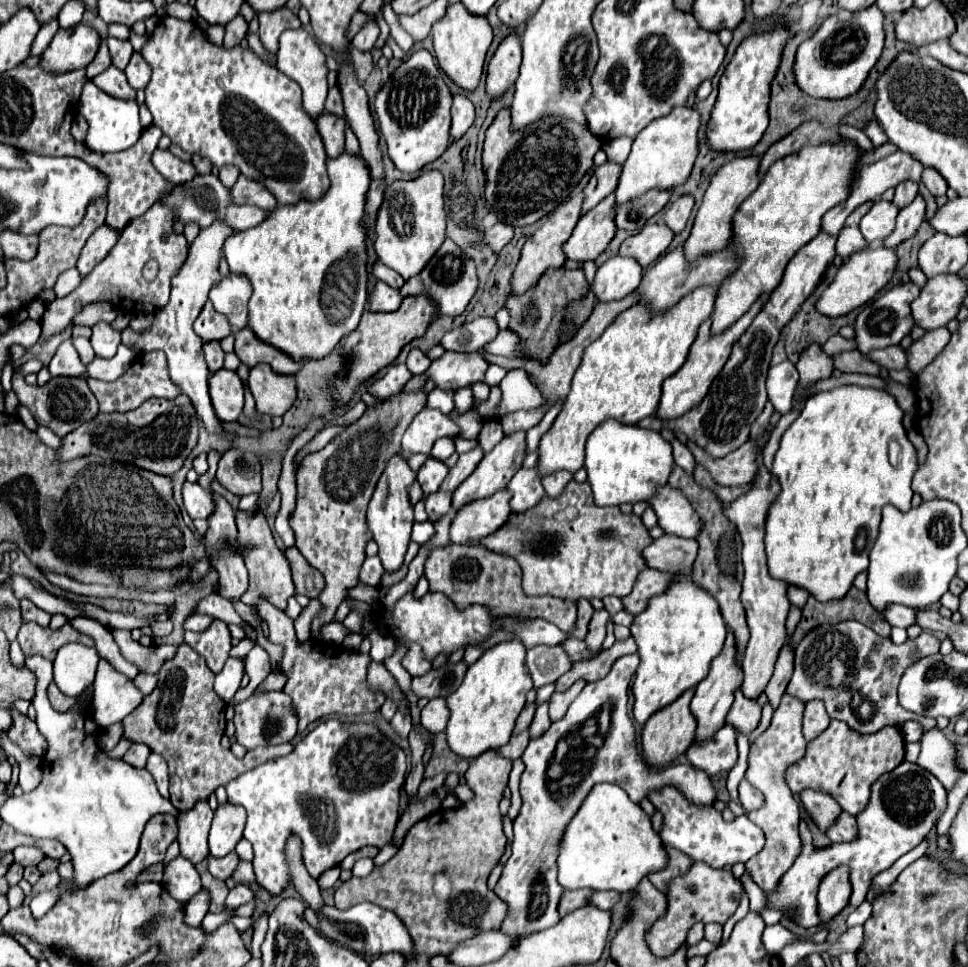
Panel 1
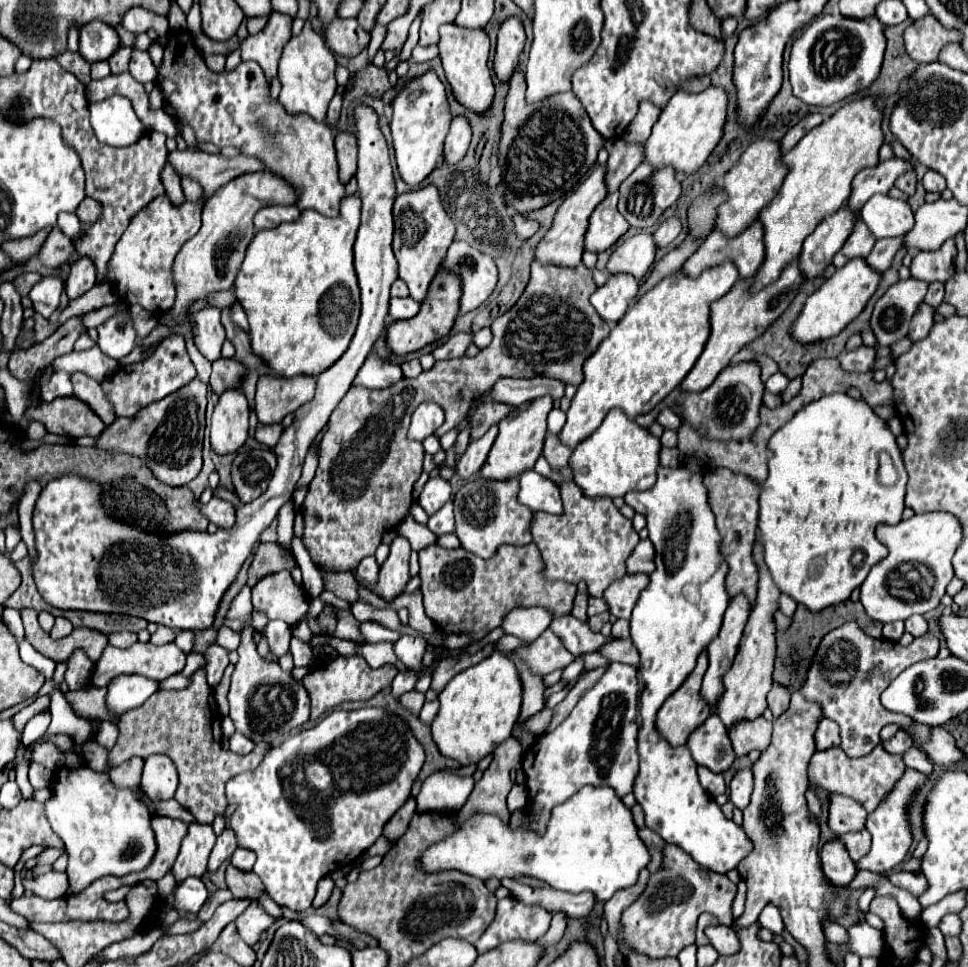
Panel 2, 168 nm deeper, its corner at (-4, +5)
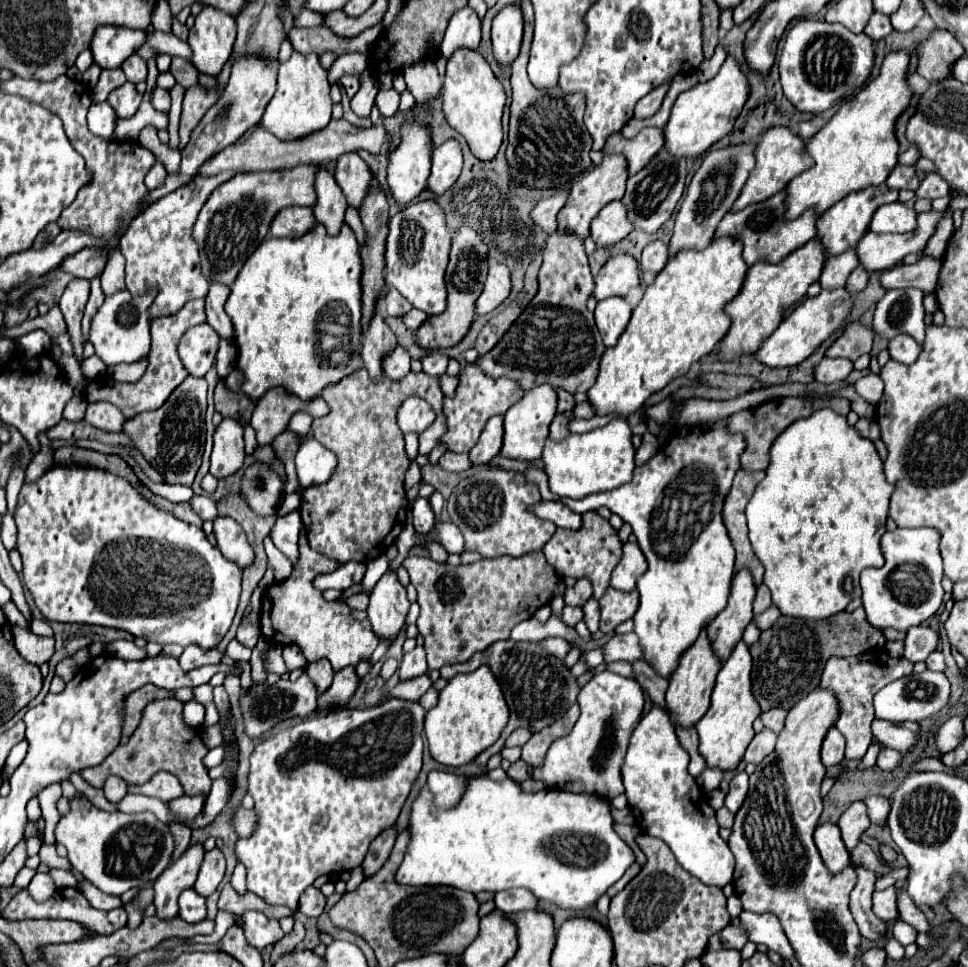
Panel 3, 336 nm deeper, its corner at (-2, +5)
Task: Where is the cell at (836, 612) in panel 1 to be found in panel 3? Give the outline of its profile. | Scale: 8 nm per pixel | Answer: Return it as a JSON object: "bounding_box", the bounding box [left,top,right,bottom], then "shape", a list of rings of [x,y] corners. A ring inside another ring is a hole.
{"bounding_box":[751,607,887,709],"shape":[[[861,607],[855,609],[853,613],[841,611],[839,615],[833,615],[831,619],[815,621],[815,623],[811,623],[811,627],[805,619],[779,617],[775,627],[769,627],[767,631],[763,631],[761,639],[755,645],[751,645],[751,651],[753,651],[753,695],[763,709],[769,709],[769,707],[791,709],[805,693],[809,693],[811,689],[815,689],[819,685],[819,677],[823,673],[825,661],[831,655],[859,655],[859,653],[865,653],[875,647],[881,649],[885,645],[885,641],[887,639],[883,635],[883,631],[873,629],[867,623],[865,611]]]}

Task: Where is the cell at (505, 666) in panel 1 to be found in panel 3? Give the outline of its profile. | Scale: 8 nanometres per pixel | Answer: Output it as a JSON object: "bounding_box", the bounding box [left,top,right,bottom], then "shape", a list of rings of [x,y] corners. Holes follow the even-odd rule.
{"bounding_box":[425,667,509,767],"shape":[[[487,667],[473,673],[455,675],[439,693],[439,703],[425,715],[425,733],[431,757],[443,765],[459,767],[471,763],[481,751],[491,747],[509,721],[509,707],[503,699],[499,681]]]}

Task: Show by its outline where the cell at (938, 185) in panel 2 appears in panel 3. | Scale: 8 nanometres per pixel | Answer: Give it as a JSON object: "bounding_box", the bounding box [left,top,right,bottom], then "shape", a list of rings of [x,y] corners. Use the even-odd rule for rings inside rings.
{"bounding_box":[915,173,949,199],"shape":[[[927,173],[927,177],[921,181],[919,189],[915,191],[917,197],[929,197],[929,199],[937,199],[937,197],[945,197],[949,195],[949,185],[943,177],[939,177],[937,173]]]}

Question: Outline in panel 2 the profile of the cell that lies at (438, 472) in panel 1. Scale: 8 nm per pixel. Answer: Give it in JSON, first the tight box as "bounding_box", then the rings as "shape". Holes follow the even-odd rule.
{"bounding_box":[417,477,451,517],"shape":[[[433,477],[433,479],[427,481],[427,485],[423,487],[417,501],[425,509],[425,513],[431,517],[433,513],[437,513],[449,501],[449,495],[451,495],[449,483],[441,477]]]}

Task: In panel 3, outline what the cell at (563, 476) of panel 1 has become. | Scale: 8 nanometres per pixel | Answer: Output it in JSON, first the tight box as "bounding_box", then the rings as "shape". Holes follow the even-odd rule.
{"bounding_box":[549,413,571,441],"shape":[[[557,413],[555,419],[553,419],[553,423],[551,423],[549,439],[551,441],[563,441],[563,439],[567,439],[567,435],[571,435],[569,429],[567,429],[567,417],[561,415],[561,413]]]}

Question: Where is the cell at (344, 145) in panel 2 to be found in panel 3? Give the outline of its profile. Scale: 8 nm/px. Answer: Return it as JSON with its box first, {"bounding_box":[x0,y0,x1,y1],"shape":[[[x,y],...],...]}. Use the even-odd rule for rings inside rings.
{"bounding_box":[333,151,371,207],"shape":[[[355,151],[341,155],[335,163],[333,175],[339,187],[343,189],[349,205],[359,207],[367,193],[367,187],[371,185],[371,171],[367,163]]]}

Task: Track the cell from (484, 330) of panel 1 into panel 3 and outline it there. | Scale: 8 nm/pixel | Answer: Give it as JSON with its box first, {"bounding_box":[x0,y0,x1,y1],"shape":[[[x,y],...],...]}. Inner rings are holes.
{"bounding_box":[421,351,449,375],"shape":[[[433,351],[433,353],[425,355],[421,359],[421,363],[423,363],[423,371],[425,373],[429,373],[429,375],[443,375],[445,369],[447,369],[447,363],[449,363],[449,355]]]}

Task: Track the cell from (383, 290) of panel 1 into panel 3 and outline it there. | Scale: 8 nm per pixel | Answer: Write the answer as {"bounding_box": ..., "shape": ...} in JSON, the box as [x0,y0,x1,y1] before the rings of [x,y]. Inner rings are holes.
{"bounding_box":[401,309,427,329],"shape":[[[411,309],[411,311],[407,311],[401,319],[403,319],[403,323],[405,323],[409,329],[417,329],[417,327],[427,319],[427,315],[425,315],[423,311],[419,311],[419,309]]]}

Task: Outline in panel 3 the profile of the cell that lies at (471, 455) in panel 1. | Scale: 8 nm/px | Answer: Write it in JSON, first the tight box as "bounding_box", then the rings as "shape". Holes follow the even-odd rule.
{"bounding_box":[469,417,503,467],"shape":[[[491,417],[489,423],[485,425],[479,443],[469,451],[469,459],[473,467],[489,463],[501,449],[501,439],[503,439],[503,417]]]}

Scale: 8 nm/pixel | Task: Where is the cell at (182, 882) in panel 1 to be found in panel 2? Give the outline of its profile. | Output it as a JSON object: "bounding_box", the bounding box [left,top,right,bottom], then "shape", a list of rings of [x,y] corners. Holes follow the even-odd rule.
{"bounding_box":[175,879,207,913],"shape":[[[185,879],[175,887],[175,909],[187,913],[199,913],[203,903],[207,901],[207,889],[201,879]]]}

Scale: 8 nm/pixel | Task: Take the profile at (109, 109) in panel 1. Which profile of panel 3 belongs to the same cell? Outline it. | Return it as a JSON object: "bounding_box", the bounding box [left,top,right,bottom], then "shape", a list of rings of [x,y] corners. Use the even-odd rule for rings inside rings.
{"bounding_box":[87,103,117,139],"shape":[[[93,103],[87,115],[89,121],[89,129],[105,139],[113,139],[115,133],[115,125],[117,125],[117,115],[115,109],[109,103]]]}

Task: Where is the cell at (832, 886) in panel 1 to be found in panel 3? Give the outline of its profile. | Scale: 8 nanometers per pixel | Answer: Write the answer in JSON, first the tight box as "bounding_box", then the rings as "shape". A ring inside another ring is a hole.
{"bounding_box":[815,823,851,875],"shape":[[[823,823],[815,829],[815,843],[825,867],[835,875],[851,867],[851,853],[841,839],[841,831],[833,823]]]}

